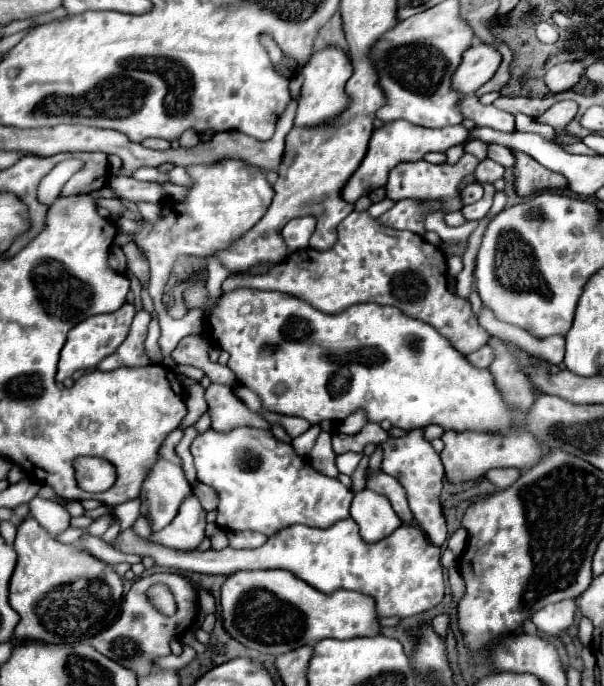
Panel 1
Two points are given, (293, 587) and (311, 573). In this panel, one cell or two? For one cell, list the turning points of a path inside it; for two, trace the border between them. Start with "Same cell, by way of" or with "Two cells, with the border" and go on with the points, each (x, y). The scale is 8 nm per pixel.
Two cells, with the border (258, 571), (290, 571), (298, 579), (302, 579), (303, 582), (315, 587), (318, 591), (322, 591), (322, 593), (330, 594), (342, 589), (347, 590)

